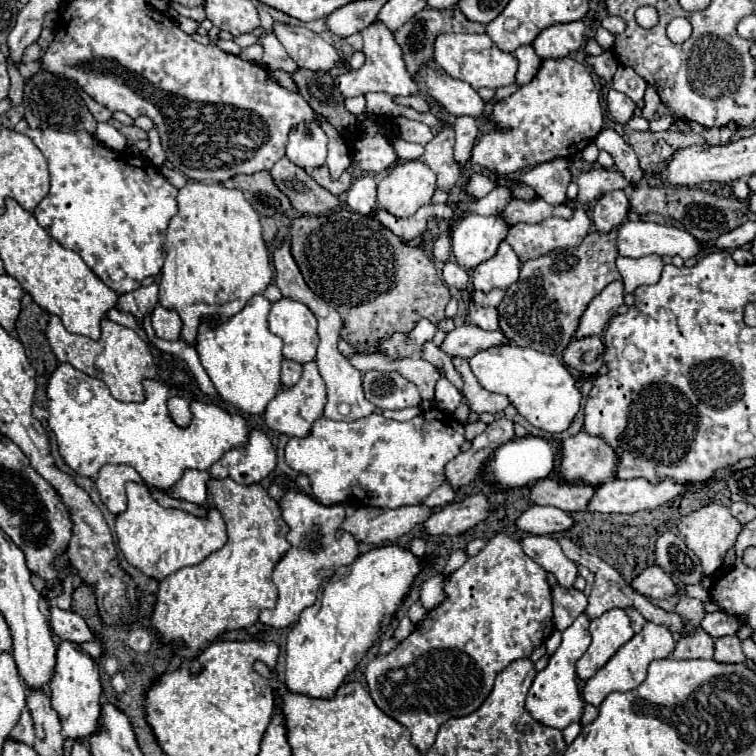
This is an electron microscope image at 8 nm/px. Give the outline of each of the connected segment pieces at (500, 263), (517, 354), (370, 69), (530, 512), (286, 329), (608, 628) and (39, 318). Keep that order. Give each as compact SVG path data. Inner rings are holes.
M504 240L490 260L478 264L472 270L472 286L474 290L482 292L490 292L492 288L508 288L510 284L514 284L514 280L518 280L518 274L520 260L512 246Z
M500 344L476 352L468 362L482 388L508 396L514 408L530 424L546 432L564 432L580 410L580 390L576 386L576 380L570 376L564 362L552 354L542 354L516 344Z
M376 20L368 28L364 28L360 34L364 38L362 52L366 56L366 64L360 70L350 70L350 72L344 72L340 76L334 76L334 86L342 92L342 96L352 98L352 96L368 94L368 92L386 92L392 96L418 94L416 82L410 78L410 74L406 72L406 66L402 64L402 50L394 42L392 32L382 22Z
M532 506L518 518L518 528L528 534L558 534L572 524L572 516L556 506Z
M280 298L272 304L268 324L270 332L284 340L284 358L300 364L314 360L318 348L316 318L302 302Z
M612 608L590 622L590 634L592 644L576 662L576 674L580 680L594 676L594 672L598 672L598 668L602 668L602 664L606 664L606 660L610 660L610 656L630 640L630 636L634 636L634 630L624 610Z
M30 294L22 296L22 310L16 320L16 336L24 344L26 354L30 364L36 370L36 406L46 408L48 398L46 398L46 384L52 372L58 366L58 360L44 336L46 326L48 326L50 314L42 310L38 304L34 304Z

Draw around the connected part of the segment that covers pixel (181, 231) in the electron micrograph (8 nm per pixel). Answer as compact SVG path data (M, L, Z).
M190 180L184 188L178 190L176 202L178 212L172 216L166 232L168 238L160 280L160 306L176 310L180 314L184 322L182 340L194 344L198 320L206 314L218 314L222 320L238 314L254 294L264 294L266 286L272 280L272 266L266 244L262 240L262 226L258 220L260 216L240 190L226 188L222 184L200 184Z

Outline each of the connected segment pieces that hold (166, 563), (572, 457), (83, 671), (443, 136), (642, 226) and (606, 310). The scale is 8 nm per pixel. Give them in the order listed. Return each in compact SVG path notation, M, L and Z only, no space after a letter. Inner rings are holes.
M184 470L182 478L174 484L174 488L166 491L171 495L186 495L186 501L202 506L207 510L206 516L194 516L190 512L184 512L180 508L164 508L160 506L154 496L152 488L146 484L138 482L128 482L126 492L128 492L128 506L122 514L116 516L116 536L118 536L118 548L122 550L124 558L140 568L146 576L162 580L168 574L184 568L184 566L194 566L200 564L206 556L212 552L220 550L228 536L226 536L226 524L220 516L220 512L211 506L207 497L208 478L210 472L200 472L200 470Z
M582 430L564 440L560 452L562 462L558 472L560 476L566 476L566 480L586 480L586 484L600 486L616 478L620 456L600 436Z
M62 640L56 650L56 672L50 682L50 700L54 710L62 722L62 736L70 740L82 740L100 730L100 716L102 716L102 684L100 684L100 670L94 666L96 662L74 642Z
M444 124L438 134L434 134L434 138L424 146L424 156L422 160L436 172L438 176L438 188L444 190L452 190L456 184L456 178L460 176L460 166L454 160L452 154L454 148L454 130Z
M626 222L618 228L616 248L620 256L640 258L648 254L682 256L684 260L700 254L700 242L676 226L662 226L654 222Z
M622 280L610 282L586 308L580 326L574 334L574 338L584 338L584 336L594 336L602 334L610 318L614 316L616 308L624 304L624 284Z

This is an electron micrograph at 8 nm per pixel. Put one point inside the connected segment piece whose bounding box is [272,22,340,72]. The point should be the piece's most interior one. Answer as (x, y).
(309, 50)

